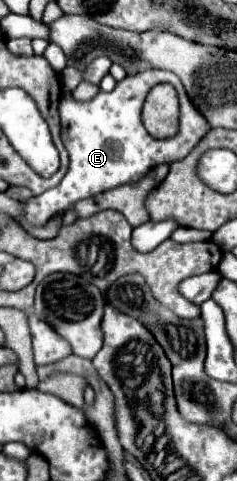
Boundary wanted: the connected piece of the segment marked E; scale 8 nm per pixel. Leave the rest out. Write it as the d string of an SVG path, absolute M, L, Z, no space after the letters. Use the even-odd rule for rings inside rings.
M155 68L137 76L129 76L117 82L113 92L99 92L87 102L75 100L69 92L63 92L59 100L59 118L61 140L69 152L69 170L55 188L21 202L23 212L27 212L27 220L31 220L31 224L43 224L43 220L49 220L55 212L69 208L77 200L105 192L119 184L135 182L159 162L175 162L183 158L199 142L199 138L209 132L207 122L189 102L179 78L173 72ZM161 82L169 82L179 94L179 130L171 138L157 140L145 130L141 122L141 108L149 90Z

